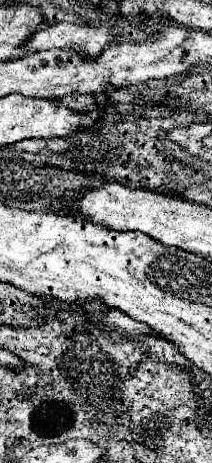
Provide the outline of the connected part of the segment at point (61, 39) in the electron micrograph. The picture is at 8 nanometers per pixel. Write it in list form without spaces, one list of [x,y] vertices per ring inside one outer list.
[[[52,24],[38,32],[34,32],[22,48],[26,54],[36,54],[42,50],[72,50],[82,58],[98,56],[112,42],[110,28],[94,28],[94,26],[78,26],[78,24]]]

